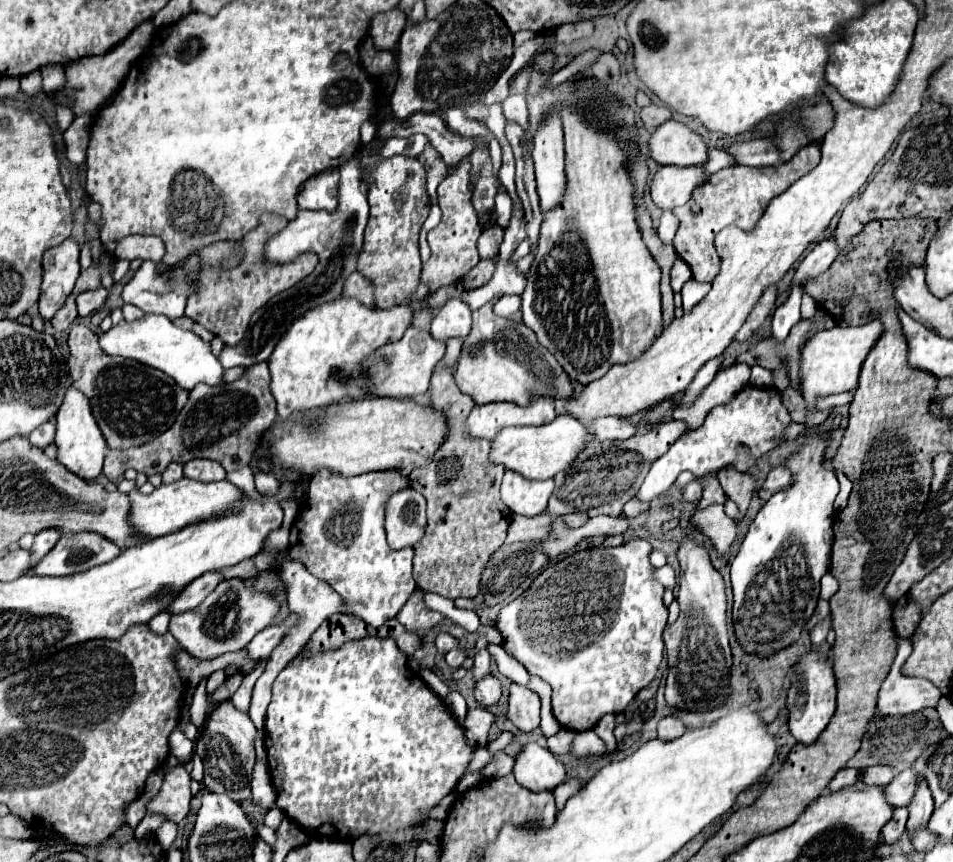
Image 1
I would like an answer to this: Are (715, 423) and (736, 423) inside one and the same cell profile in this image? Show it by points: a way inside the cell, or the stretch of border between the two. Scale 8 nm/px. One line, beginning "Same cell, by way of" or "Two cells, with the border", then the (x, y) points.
Same cell, by way of (726, 425)

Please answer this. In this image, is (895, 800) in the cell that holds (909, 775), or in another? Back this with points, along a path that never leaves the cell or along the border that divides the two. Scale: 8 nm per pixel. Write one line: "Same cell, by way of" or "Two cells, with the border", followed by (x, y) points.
Same cell, by way of (896, 785)

